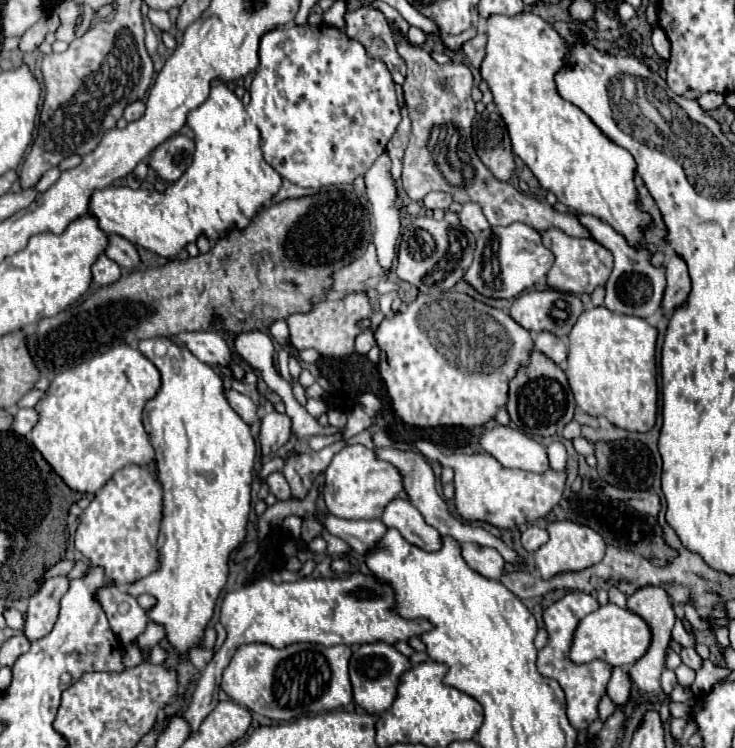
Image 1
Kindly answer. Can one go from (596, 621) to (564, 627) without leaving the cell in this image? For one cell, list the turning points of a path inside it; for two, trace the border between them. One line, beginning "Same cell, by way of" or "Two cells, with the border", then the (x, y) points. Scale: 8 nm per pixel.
Two cells, with the border (599, 605), (598, 610), (590, 612), (590, 614), (580, 620), (574, 632), (570, 660), (583, 664), (600, 659), (613, 667)

